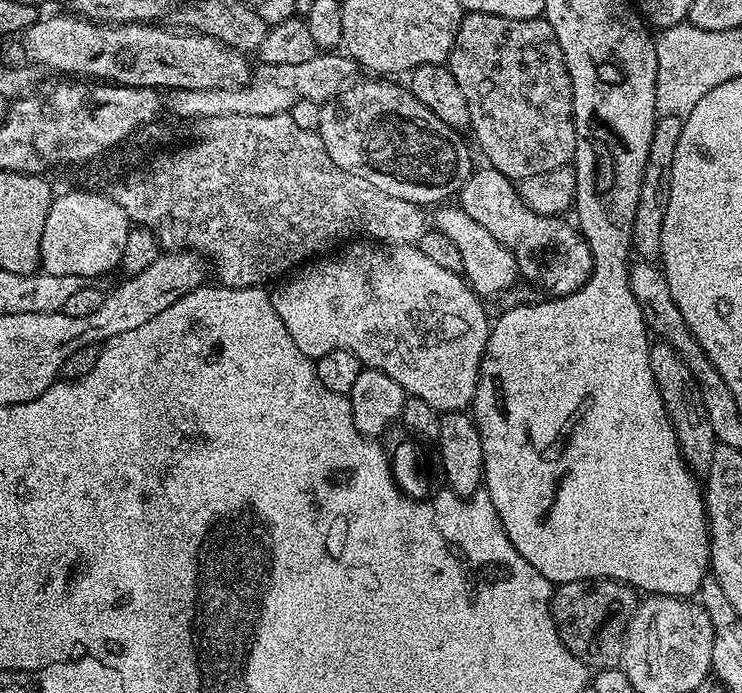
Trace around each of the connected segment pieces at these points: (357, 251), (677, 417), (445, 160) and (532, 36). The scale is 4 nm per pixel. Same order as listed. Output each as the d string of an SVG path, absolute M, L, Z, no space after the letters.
M352 242L341 247L335 254L328 254L323 258L316 258L311 262L299 265L291 274L285 275L276 286L277 288L271 289L270 292L272 305L282 322L282 326L286 326L294 346L298 346L298 350L302 350L302 354L315 358L322 354L330 354L330 350L338 350L339 348L350 350L350 354L354 354L360 359L363 367L381 368L383 372L390 374L390 378L394 378L394 382L398 382L398 386L404 388L407 395L422 398L422 401L435 408L440 414L462 412L471 405L480 377L480 359L484 356L484 347L488 341L490 317L481 297L476 295L475 290L468 285L468 281L464 279L463 275L436 265L430 258L426 258L426 254L422 254L419 246L383 242Z
M667 342L653 343L648 353L650 370L654 374L658 394L662 394L666 414L674 426L682 458L697 477L704 478L710 470L717 442L714 429L710 426L710 417L706 414L706 406L702 402L702 390L690 366L686 366L686 362L680 357L680 352L670 347Z
M392 78L368 79L372 80L357 79L345 88L338 98L333 99L327 106L321 107L321 122L318 135L326 146L326 154L330 154L330 158L334 158L334 166L346 170L346 174L354 174L354 178L363 178L364 181L370 182L370 186L378 186L378 190L386 190L386 194L394 194L394 198L402 198L411 204L419 204L421 206L432 204L431 206L436 206L441 202L447 201L444 200L447 196L455 197L466 182L468 175L474 170L472 156L468 153L468 148L464 145L463 138L460 137L463 135L457 129L446 126L446 122L442 122L442 118L438 118L438 114L426 110L426 106L422 106L422 102L418 102L418 98L414 98L412 91L405 87L403 83L400 83L401 85L395 84L392 81L395 79Z
M465 12L460 19L458 34L454 38L454 46L450 50L446 61L448 68L454 74L458 86L462 86L462 94L466 94L466 102L470 110L470 132L476 135L476 144L485 156L487 163L502 174L506 174L513 182L531 178L533 174L546 174L546 170L563 168L573 163L576 154L576 127L572 117L572 83L568 67L562 54L562 46L558 46L558 38L550 26L550 22L543 18L538 20L519 20L518 18L502 18L498 14L482 14L481 12Z

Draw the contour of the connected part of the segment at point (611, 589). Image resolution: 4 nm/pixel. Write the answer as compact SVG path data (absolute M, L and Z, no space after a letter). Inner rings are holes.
M579 580L559 585L552 593L552 617L558 634L589 670L621 667L624 659L624 635L638 607L638 593L620 580Z

